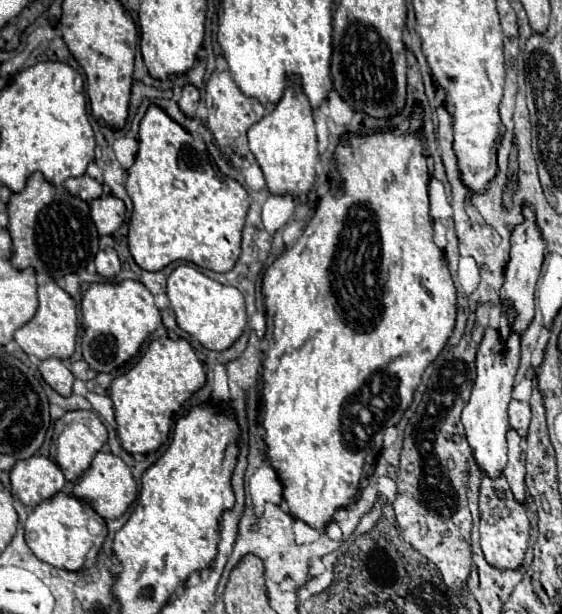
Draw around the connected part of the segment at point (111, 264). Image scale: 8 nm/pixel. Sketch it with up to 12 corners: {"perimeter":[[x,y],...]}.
{"perimeter":[[112,247],[96,253],[98,275],[116,277],[120,259]]}

